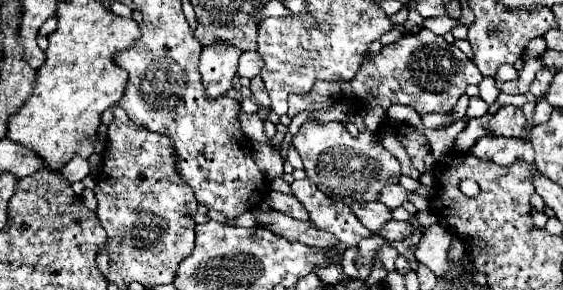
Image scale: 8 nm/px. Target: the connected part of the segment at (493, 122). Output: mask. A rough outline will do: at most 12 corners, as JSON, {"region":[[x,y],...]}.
{"region":[[515,105],[477,117],[457,135],[455,149],[471,149],[479,137],[529,141],[527,119]]}

